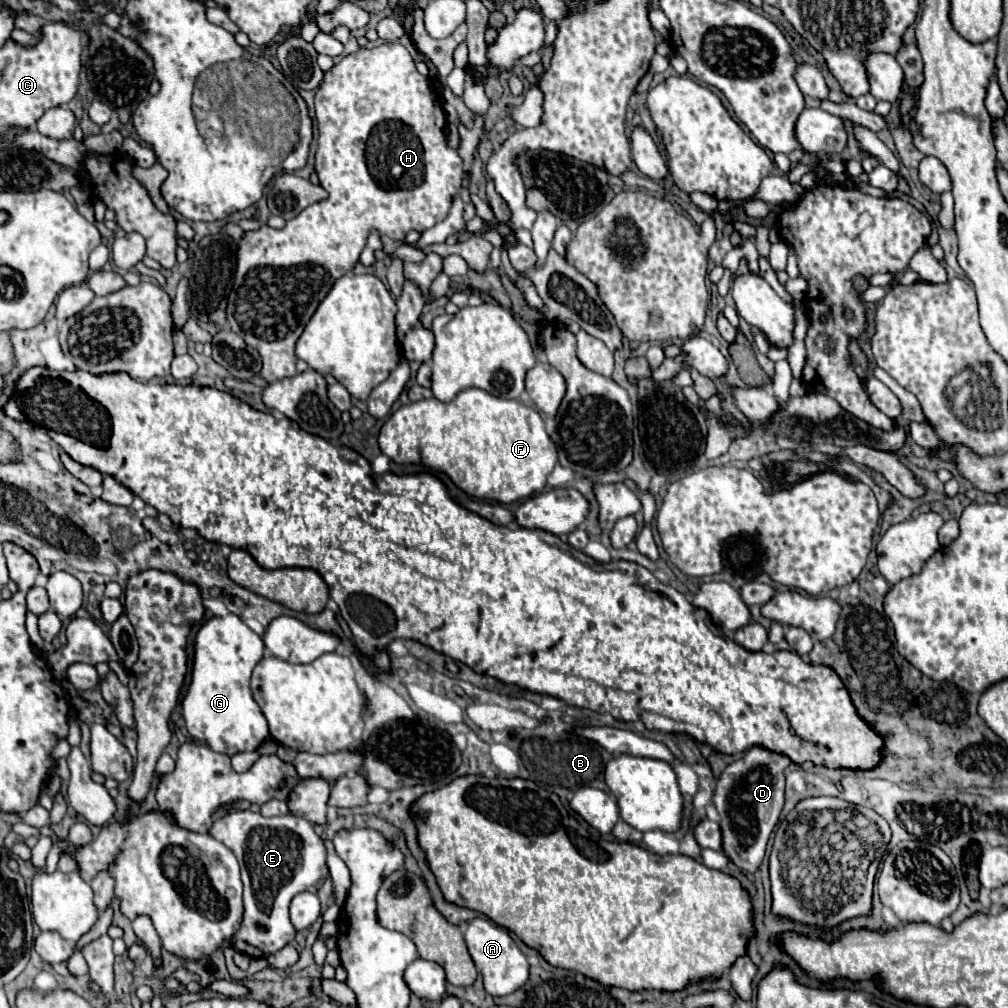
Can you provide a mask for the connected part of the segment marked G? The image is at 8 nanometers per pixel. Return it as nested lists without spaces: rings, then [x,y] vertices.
[[[232,613],[212,617],[198,629],[192,679],[180,703],[186,729],[196,741],[206,741],[212,751],[232,757],[242,751],[256,751],[258,745],[268,739],[268,723],[250,691],[252,669],[262,655],[262,639]]]

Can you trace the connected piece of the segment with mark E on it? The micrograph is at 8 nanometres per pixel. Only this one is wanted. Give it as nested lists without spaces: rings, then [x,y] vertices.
[[[230,807],[214,821],[210,835],[230,847],[242,869],[244,883],[244,921],[232,935],[236,951],[248,957],[268,957],[294,941],[296,929],[288,917],[288,905],[302,891],[316,893],[328,875],[326,847],[314,833],[310,821],[292,813],[280,817],[262,817],[250,809],[236,811]]]

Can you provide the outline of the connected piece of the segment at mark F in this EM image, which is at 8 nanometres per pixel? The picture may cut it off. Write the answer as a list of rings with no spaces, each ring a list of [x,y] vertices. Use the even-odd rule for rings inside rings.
[[[464,389],[450,403],[442,403],[436,397],[402,405],[382,425],[378,445],[384,455],[396,463],[418,463],[432,471],[444,471],[462,491],[476,499],[516,503],[546,487],[546,479],[558,463],[556,447],[546,433],[540,413],[514,399],[500,399],[484,389]]]

